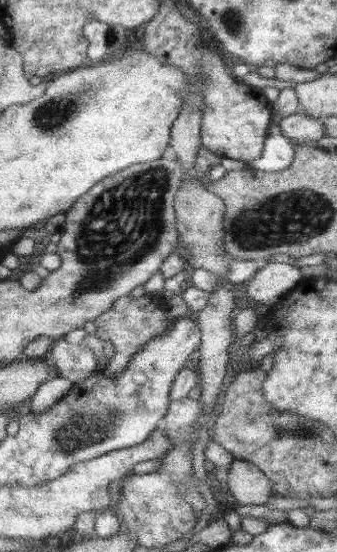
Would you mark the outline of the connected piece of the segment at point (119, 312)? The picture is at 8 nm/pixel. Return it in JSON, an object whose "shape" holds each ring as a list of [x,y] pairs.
{"shape":[[[130,295],[121,297],[115,301],[112,309],[105,311],[101,316],[94,319],[97,327],[96,336],[101,341],[109,341],[114,345],[114,355],[109,358],[109,362],[105,366],[103,373],[105,376],[119,376],[125,366],[129,364],[129,360],[133,359],[133,355],[139,352],[141,348],[145,348],[149,340],[153,340],[155,336],[161,336],[171,327],[172,321],[167,321],[165,311],[161,311],[153,301],[151,296],[145,295],[141,298],[135,298]]]}

